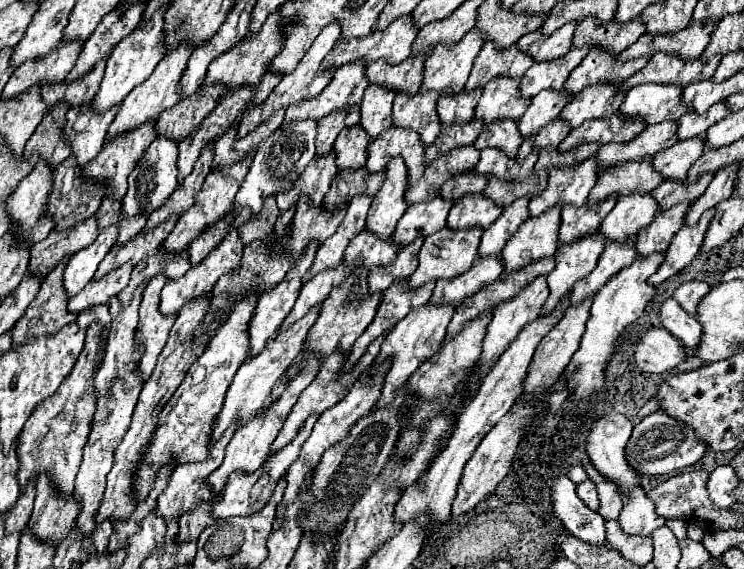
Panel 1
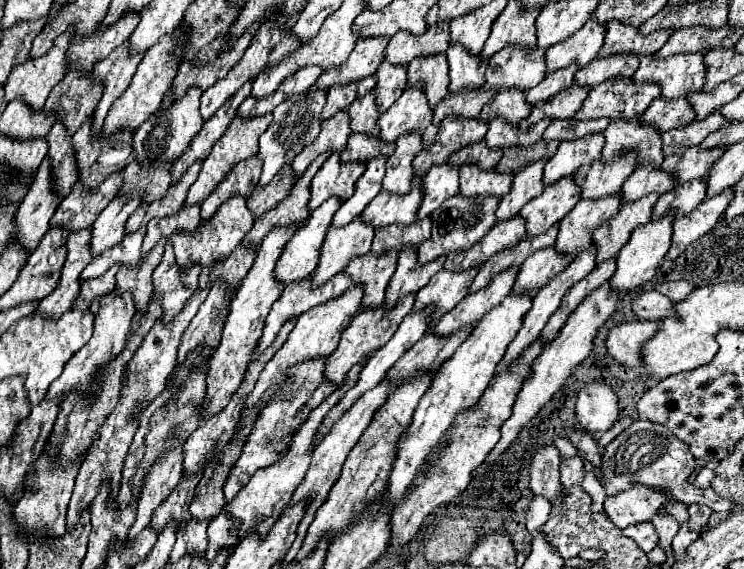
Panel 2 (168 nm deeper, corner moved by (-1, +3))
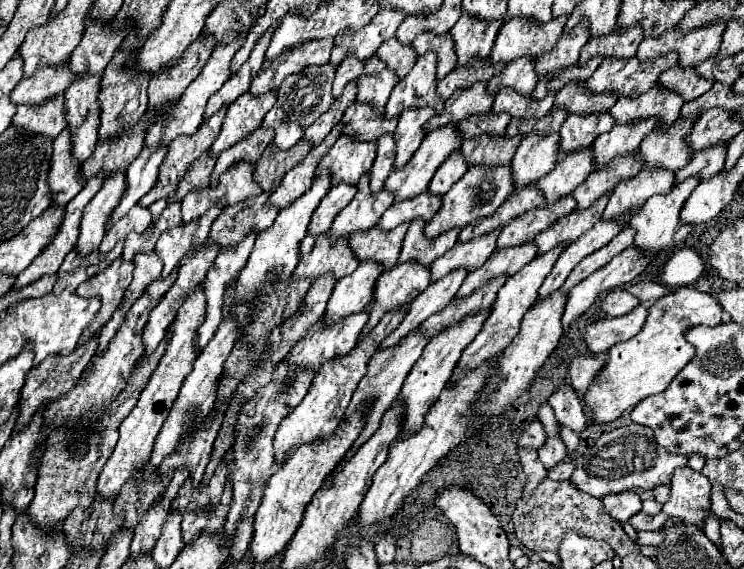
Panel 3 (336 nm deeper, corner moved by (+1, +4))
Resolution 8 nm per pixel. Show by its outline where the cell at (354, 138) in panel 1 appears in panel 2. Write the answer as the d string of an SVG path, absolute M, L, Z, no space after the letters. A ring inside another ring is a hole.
M374 89L368 91L364 97L356 97L354 103L348 107L348 113L352 117L352 133L366 133L366 135L378 135L378 105L374 103Z

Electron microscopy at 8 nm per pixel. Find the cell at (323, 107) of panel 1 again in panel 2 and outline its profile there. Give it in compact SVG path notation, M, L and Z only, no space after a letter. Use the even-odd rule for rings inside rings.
M358 39L346 63L342 63L342 67L334 67L334 71L324 71L314 87L330 89L334 85L360 81L372 75L378 69L378 63L384 59L388 41L390 39Z

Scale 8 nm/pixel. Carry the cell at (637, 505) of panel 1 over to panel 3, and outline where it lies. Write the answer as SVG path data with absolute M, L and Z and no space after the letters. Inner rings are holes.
M624 492L624 494L612 494L602 500L606 512L618 520L618 522L628 522L630 516L638 514L642 510L642 500L636 492Z

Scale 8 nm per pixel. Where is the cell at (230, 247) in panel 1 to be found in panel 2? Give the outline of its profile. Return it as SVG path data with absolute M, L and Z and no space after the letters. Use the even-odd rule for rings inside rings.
M234 195L230 197L226 203L222 203L222 207L212 215L212 219L202 221L200 227L196 227L196 231L188 233L188 231L174 231L172 235L172 245L174 245L174 255L176 261L182 269L188 269L192 263L200 263L210 265L216 259L224 259L228 257L244 239L244 235L252 229L254 225L254 213L246 207L246 197L242 195Z

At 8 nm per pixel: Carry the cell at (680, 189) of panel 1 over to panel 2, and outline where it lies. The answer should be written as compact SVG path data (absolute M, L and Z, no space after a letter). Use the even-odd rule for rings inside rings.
M682 147L682 151L664 159L662 169L678 177L678 185L692 179L706 177L706 171L722 157L722 149L702 151L702 147Z

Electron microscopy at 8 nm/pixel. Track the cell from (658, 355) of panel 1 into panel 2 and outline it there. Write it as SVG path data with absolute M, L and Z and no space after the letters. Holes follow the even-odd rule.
M630 321L610 329L606 335L608 355L626 367L642 365L640 349L644 341L648 341L658 331L656 321Z

